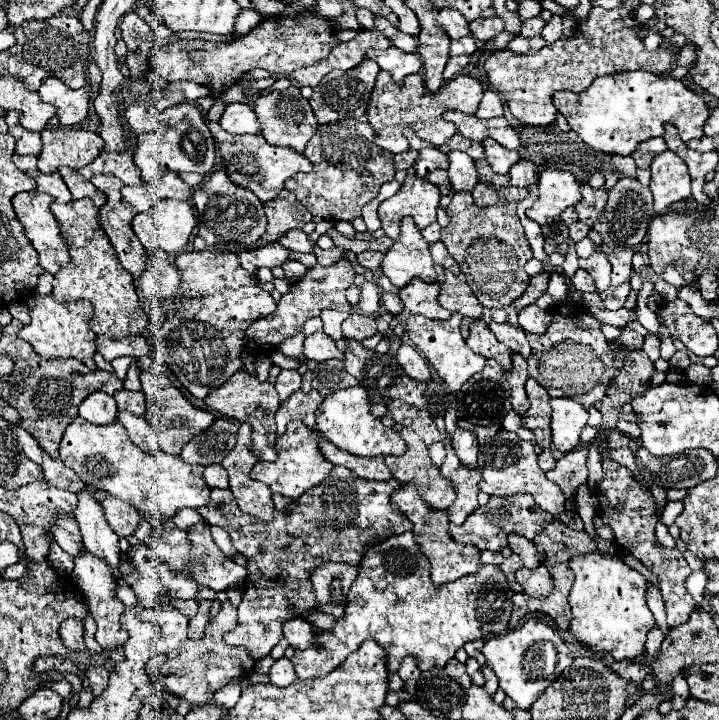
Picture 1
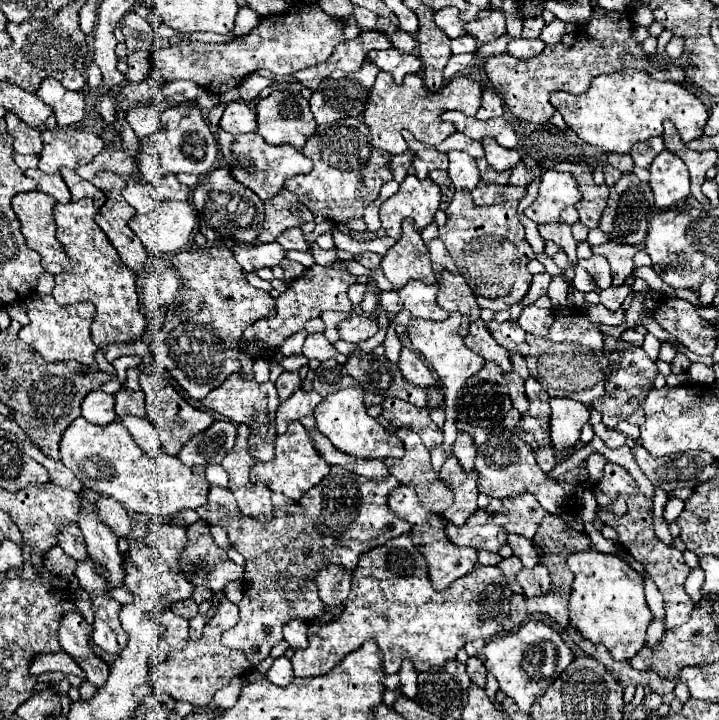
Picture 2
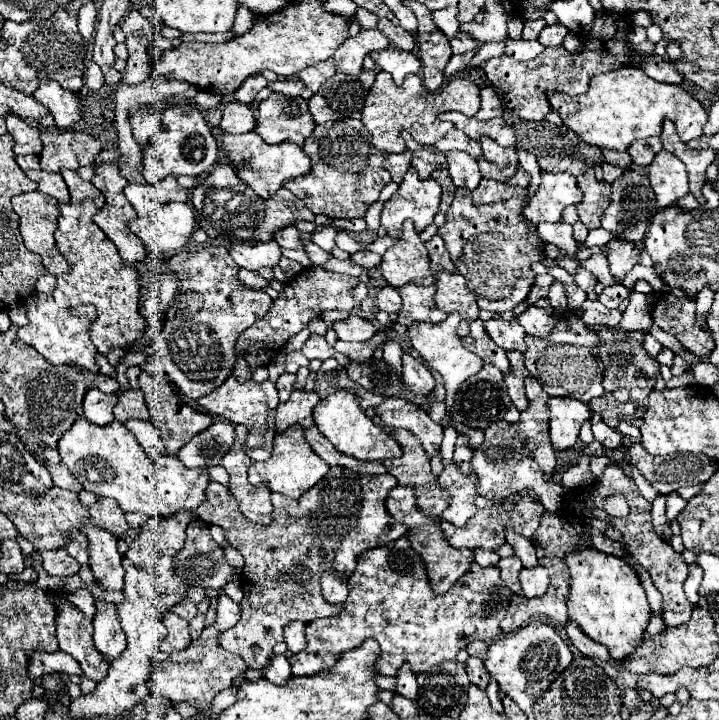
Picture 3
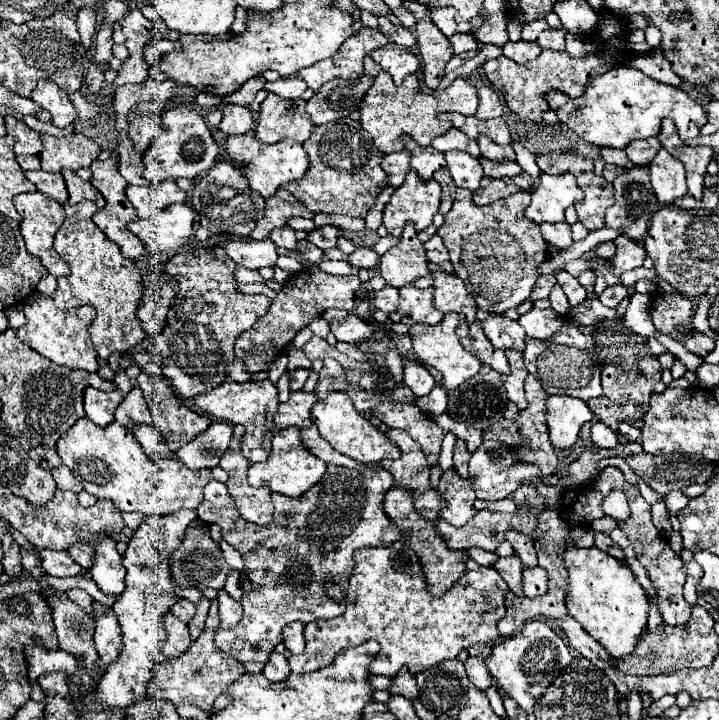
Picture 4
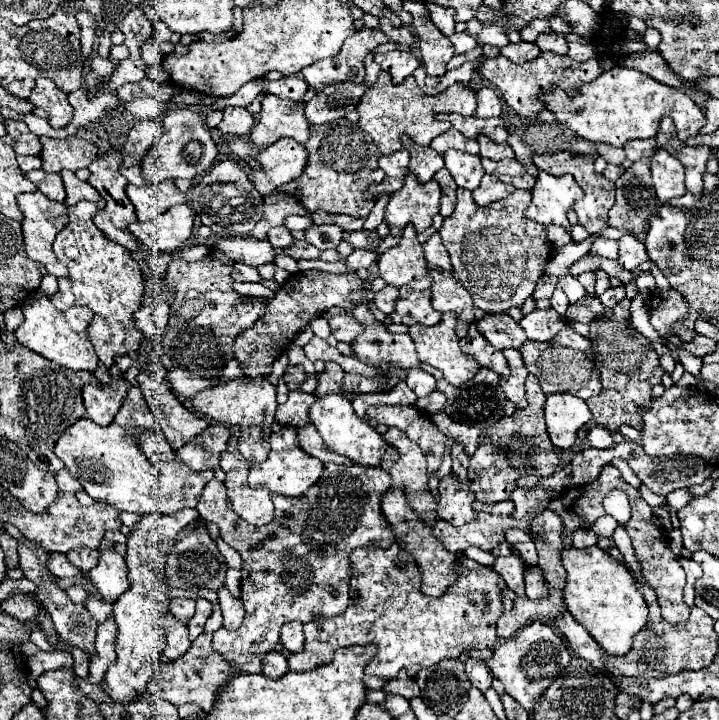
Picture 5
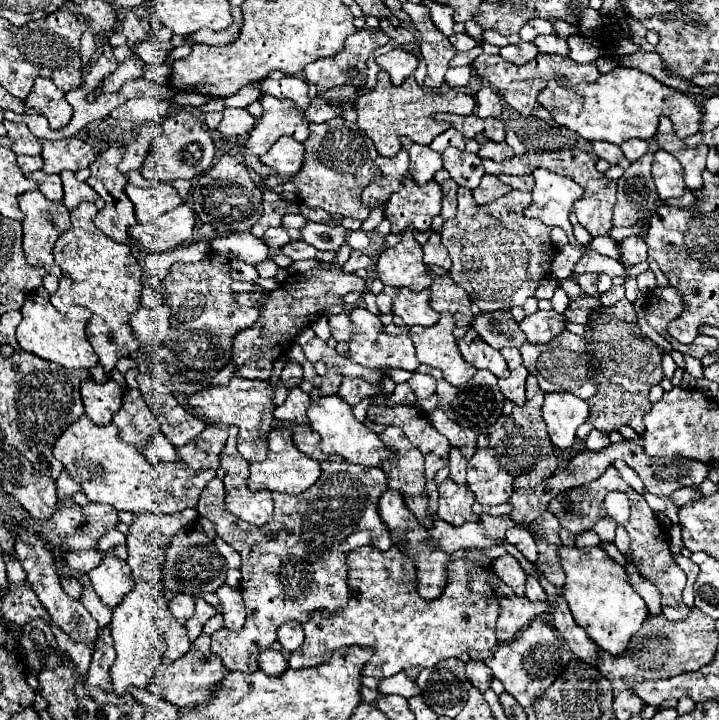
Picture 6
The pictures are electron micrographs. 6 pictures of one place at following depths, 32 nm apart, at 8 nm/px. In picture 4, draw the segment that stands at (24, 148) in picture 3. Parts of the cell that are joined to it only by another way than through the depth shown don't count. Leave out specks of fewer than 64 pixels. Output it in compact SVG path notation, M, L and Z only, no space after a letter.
M6 116L6 130L16 140L14 142L14 152L16 154L34 154L34 156L38 156L42 152L40 134L30 130L22 120Z

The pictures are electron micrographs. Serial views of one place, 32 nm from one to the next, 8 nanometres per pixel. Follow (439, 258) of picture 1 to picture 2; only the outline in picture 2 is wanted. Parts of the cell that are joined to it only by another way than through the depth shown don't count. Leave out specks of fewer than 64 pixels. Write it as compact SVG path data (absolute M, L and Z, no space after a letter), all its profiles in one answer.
M434 238L432 242L428 242L428 250L430 250L430 258L432 258L434 264L440 264L440 266L442 266L444 270L448 270L448 272L458 272L454 260L450 258L450 254L448 254L448 250L444 248L444 244L442 244L440 238Z

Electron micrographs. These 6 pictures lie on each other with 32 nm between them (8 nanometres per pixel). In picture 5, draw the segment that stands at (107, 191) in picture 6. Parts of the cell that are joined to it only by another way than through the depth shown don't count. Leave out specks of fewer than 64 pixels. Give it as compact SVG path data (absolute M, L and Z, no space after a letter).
M112 148L108 150L104 156L98 156L88 168L90 168L90 178L88 178L88 184L94 186L98 190L98 194L106 200L106 206L102 210L96 212L94 216L94 224L112 240L112 242L118 242L122 244L124 248L128 248L132 254L138 250L138 242L136 238L128 232L128 226L132 222L136 222L136 214L134 214L134 206L130 202L130 198L126 196L126 184L128 180L120 174L120 164L122 164L122 150L118 148Z

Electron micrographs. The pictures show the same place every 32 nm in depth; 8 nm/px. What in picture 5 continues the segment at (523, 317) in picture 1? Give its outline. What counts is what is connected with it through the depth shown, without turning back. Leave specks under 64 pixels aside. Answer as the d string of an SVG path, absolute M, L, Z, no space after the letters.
M552 308L534 310L532 314L528 314L520 320L520 326L524 328L528 340L536 340L536 342L552 340L564 328L564 324L566 324L566 318Z

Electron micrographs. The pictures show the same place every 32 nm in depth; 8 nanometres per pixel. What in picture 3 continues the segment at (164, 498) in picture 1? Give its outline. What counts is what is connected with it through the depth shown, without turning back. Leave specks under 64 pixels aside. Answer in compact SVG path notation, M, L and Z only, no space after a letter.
M78 418L58 440L58 452L84 490L114 498L124 512L172 516L178 510L196 510L204 502L204 488L210 482L208 468L186 468L176 456L150 460L128 428L116 420L108 426L96 426Z

